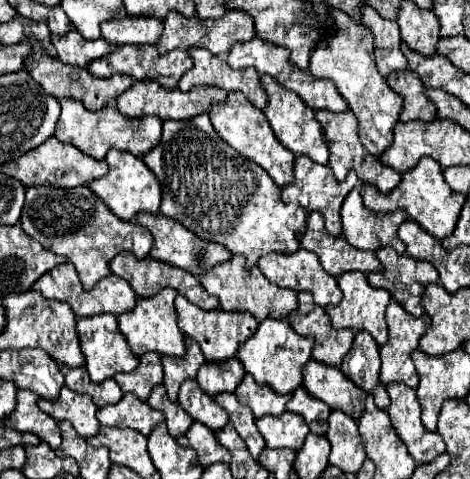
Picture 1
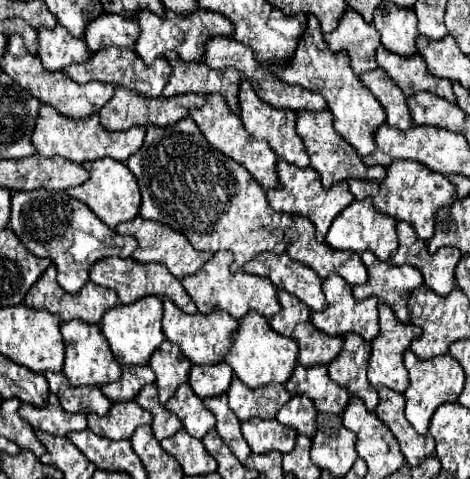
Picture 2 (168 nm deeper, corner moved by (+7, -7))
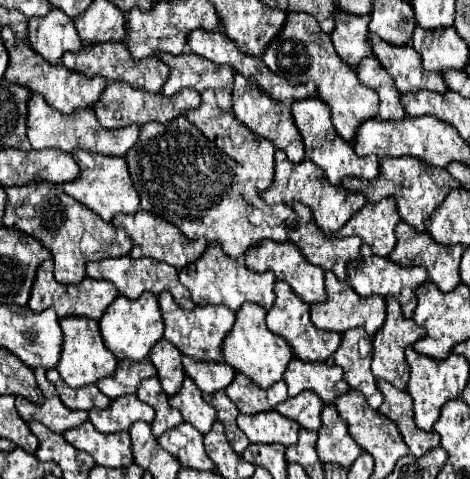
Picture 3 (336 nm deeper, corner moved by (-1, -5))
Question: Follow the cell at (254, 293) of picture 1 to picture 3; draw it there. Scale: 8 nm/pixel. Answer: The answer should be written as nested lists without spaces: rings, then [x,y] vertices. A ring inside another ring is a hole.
[[[218,242],[210,244],[202,258],[198,258],[194,264],[186,266],[180,270],[180,282],[190,290],[192,300],[196,306],[206,306],[206,304],[224,304],[230,310],[240,310],[244,302],[254,302],[260,304],[262,308],[270,308],[272,302],[276,302],[276,292],[274,292],[274,274],[272,272],[252,272],[244,266],[244,262],[230,258],[224,254]]]

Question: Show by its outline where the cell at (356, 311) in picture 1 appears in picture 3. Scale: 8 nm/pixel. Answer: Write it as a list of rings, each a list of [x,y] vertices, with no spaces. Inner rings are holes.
[[[326,272],[326,294],[328,294],[328,300],[324,304],[314,304],[310,308],[310,318],[312,318],[312,322],[320,330],[334,330],[334,332],[340,332],[342,334],[342,332],[346,332],[350,328],[362,326],[372,336],[384,324],[384,318],[386,318],[386,302],[384,297],[372,295],[363,298],[352,290],[350,284],[340,284],[340,290],[336,294],[336,276],[332,272]],[[326,310],[328,310],[330,316],[326,316]]]

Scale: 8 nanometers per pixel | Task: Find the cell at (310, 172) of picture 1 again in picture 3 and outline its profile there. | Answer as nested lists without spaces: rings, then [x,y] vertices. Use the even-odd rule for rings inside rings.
[[[280,150],[276,152],[276,174],[274,174],[274,184],[262,192],[262,198],[264,202],[268,202],[270,206],[276,206],[280,202],[284,204],[292,204],[292,202],[302,202],[306,204],[310,210],[312,210],[312,216],[318,224],[318,228],[324,232],[324,234],[334,234],[338,232],[344,222],[348,222],[364,204],[366,204],[366,198],[364,194],[360,192],[348,192],[344,190],[342,186],[334,186],[330,184],[326,178],[324,178],[324,170],[320,170],[320,166],[316,166],[314,162],[310,160],[304,160],[300,164],[294,164],[286,158],[282,158],[278,162],[278,154],[282,154]]]

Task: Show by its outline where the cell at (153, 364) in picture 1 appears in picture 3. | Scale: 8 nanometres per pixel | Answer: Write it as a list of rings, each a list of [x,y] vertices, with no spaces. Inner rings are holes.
[[[120,360],[118,368],[112,376],[102,378],[102,382],[98,382],[98,388],[108,396],[108,398],[120,398],[124,394],[132,394],[138,390],[140,382],[146,378],[156,376],[156,368],[148,362],[132,362],[132,360]]]

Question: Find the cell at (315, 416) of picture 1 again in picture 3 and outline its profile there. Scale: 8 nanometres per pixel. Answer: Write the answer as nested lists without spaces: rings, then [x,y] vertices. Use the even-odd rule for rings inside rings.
[[[304,390],[298,396],[288,398],[282,404],[278,404],[274,410],[286,418],[298,422],[302,428],[316,432],[322,424],[320,422],[322,408],[324,408],[324,402],[312,390]]]

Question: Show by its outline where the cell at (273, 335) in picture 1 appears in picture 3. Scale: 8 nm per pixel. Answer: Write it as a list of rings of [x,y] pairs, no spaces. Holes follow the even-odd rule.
[[[250,302],[244,304],[236,312],[236,324],[222,344],[222,354],[224,354],[224,362],[230,364],[236,372],[246,374],[260,388],[270,388],[274,382],[282,380],[294,354],[292,354],[292,346],[288,346],[284,338],[280,338],[278,334],[272,334],[266,328],[264,318],[266,318],[266,310],[262,306],[250,304]]]

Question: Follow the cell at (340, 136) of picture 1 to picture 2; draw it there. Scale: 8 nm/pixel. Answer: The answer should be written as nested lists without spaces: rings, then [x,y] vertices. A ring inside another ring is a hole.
[[[302,110],[296,112],[296,132],[302,138],[306,152],[310,156],[310,166],[320,174],[324,188],[330,188],[336,182],[348,180],[348,178],[362,178],[362,180],[384,180],[386,168],[368,168],[362,164],[362,158],[356,154],[356,150],[334,130],[332,126],[332,114],[328,110],[310,112]]]

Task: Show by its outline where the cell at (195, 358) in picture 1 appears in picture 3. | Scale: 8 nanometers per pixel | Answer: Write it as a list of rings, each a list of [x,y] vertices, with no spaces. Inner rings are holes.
[[[160,340],[150,352],[150,362],[158,370],[158,378],[164,392],[168,396],[174,396],[182,388],[182,380],[186,376],[182,366],[182,352],[168,340]]]

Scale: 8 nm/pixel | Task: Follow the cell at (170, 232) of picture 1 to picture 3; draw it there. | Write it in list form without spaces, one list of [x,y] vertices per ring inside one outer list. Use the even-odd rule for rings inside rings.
[[[138,210],[136,214],[120,214],[120,216],[116,216],[112,220],[112,224],[122,226],[128,232],[128,236],[132,238],[134,248],[130,252],[130,258],[134,258],[134,260],[148,256],[148,258],[156,258],[160,262],[172,264],[174,268],[182,270],[184,266],[196,262],[204,254],[204,250],[208,246],[206,242],[200,242],[200,240],[194,242],[190,238],[184,238],[184,234],[180,234],[180,230],[176,230],[176,226],[172,226],[170,222],[164,222],[162,218],[156,218],[156,216],[152,216],[152,214],[144,212],[144,210]]]

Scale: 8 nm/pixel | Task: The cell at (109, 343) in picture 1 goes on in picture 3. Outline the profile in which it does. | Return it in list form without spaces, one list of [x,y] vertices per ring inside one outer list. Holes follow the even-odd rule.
[[[62,318],[60,326],[62,326],[62,332],[64,332],[64,344],[62,344],[62,356],[60,356],[60,362],[58,362],[58,372],[68,386],[82,388],[86,384],[96,384],[98,380],[116,372],[118,358],[104,346],[104,340],[102,340],[100,328],[98,328],[98,320],[92,320],[92,318]]]

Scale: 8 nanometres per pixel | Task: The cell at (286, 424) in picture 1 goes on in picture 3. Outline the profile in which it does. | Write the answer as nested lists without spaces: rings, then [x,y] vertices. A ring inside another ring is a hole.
[[[276,410],[260,412],[256,416],[238,416],[238,428],[248,436],[252,444],[282,444],[294,446],[298,442],[300,426]]]

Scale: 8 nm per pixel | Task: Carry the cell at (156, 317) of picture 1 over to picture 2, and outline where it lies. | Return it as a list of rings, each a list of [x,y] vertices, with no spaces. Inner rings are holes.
[[[144,296],[128,306],[118,304],[104,312],[102,318],[102,334],[106,336],[110,350],[120,366],[124,364],[146,364],[152,352],[164,342],[162,332],[162,300],[158,296]]]

